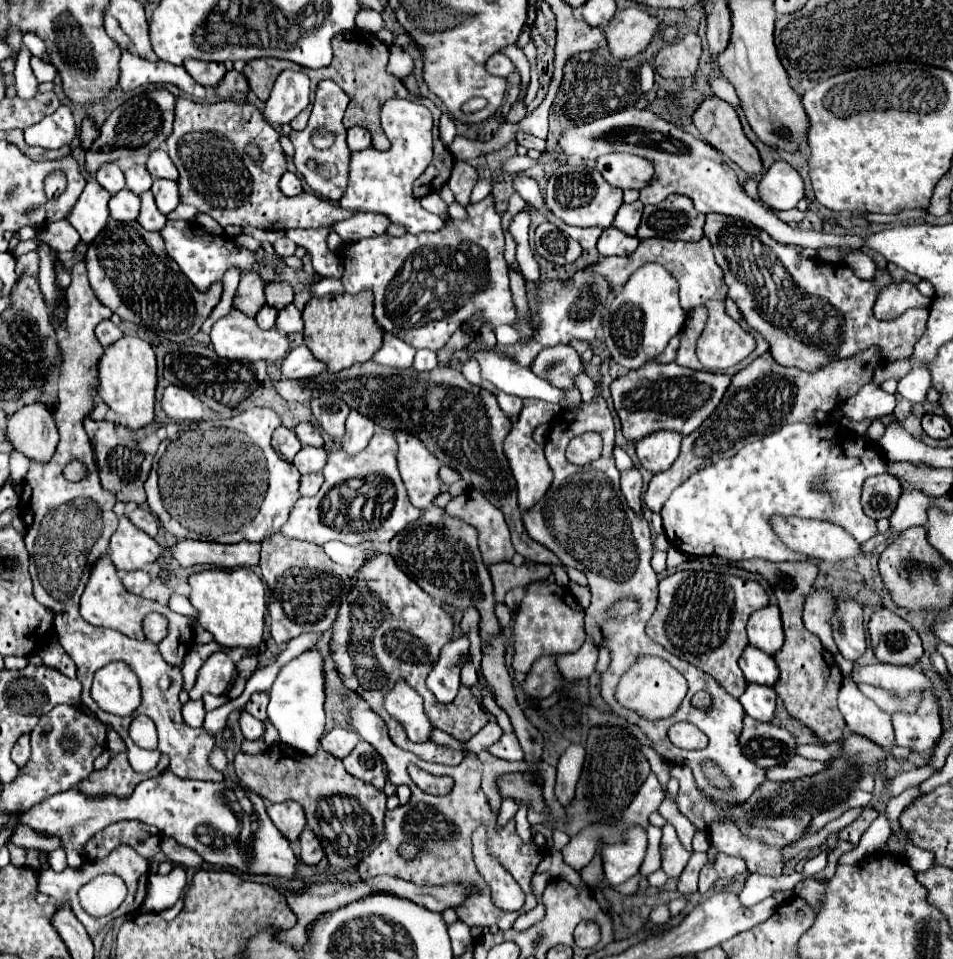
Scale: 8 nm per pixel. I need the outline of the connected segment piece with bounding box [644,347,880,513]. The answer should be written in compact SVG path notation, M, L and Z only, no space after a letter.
M872 347L866 349L864 353L858 353L856 357L844 361L832 361L824 369L806 373L798 369L786 369L778 365L768 351L762 353L732 377L732 383L724 393L720 405L712 413L712 417L708 417L704 425L696 429L696 433L690 433L688 437L682 439L680 457L674 461L674 465L668 471L656 473L652 477L644 493L646 507L652 513L660 513L670 493L678 485L682 485L692 473L700 471L708 463L716 463L726 455L734 455L752 435L766 437L768 433L776 433L784 425L796 421L816 425L816 411L830 413L834 407L852 397L852 393L858 393L860 385L866 385L872 379L874 367L878 363L880 353Z

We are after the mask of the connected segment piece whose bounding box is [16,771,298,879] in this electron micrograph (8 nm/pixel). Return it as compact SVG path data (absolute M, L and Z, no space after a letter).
M164 771L154 779L142 781L128 799L88 799L78 789L70 789L34 805L16 823L58 835L68 855L68 867L76 869L82 865L84 843L96 831L122 819L138 819L146 825L158 827L166 837L174 837L180 845L194 849L206 863L216 867L232 869L236 873L246 871L248 875L270 875L278 879L298 877L298 857L290 841L270 821L262 797L250 789L236 787L236 783L228 779L222 783L212 783L180 779Z

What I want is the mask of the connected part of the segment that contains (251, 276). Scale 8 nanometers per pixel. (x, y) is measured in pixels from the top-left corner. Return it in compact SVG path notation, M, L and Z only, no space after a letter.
M248 271L242 275L240 285L238 285L238 301L234 305L238 305L246 315L254 317L256 309L260 309L260 305L264 305L264 287L266 283L260 279L260 275Z

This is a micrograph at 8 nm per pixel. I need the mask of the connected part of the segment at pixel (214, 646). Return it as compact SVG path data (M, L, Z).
M216 641L208 643L208 645L192 645L190 651L184 657L184 665L182 665L182 675L184 675L184 691L190 691L194 681L196 681L196 673L202 667L202 663L210 657L210 653L214 651L226 651L224 647L220 647Z

